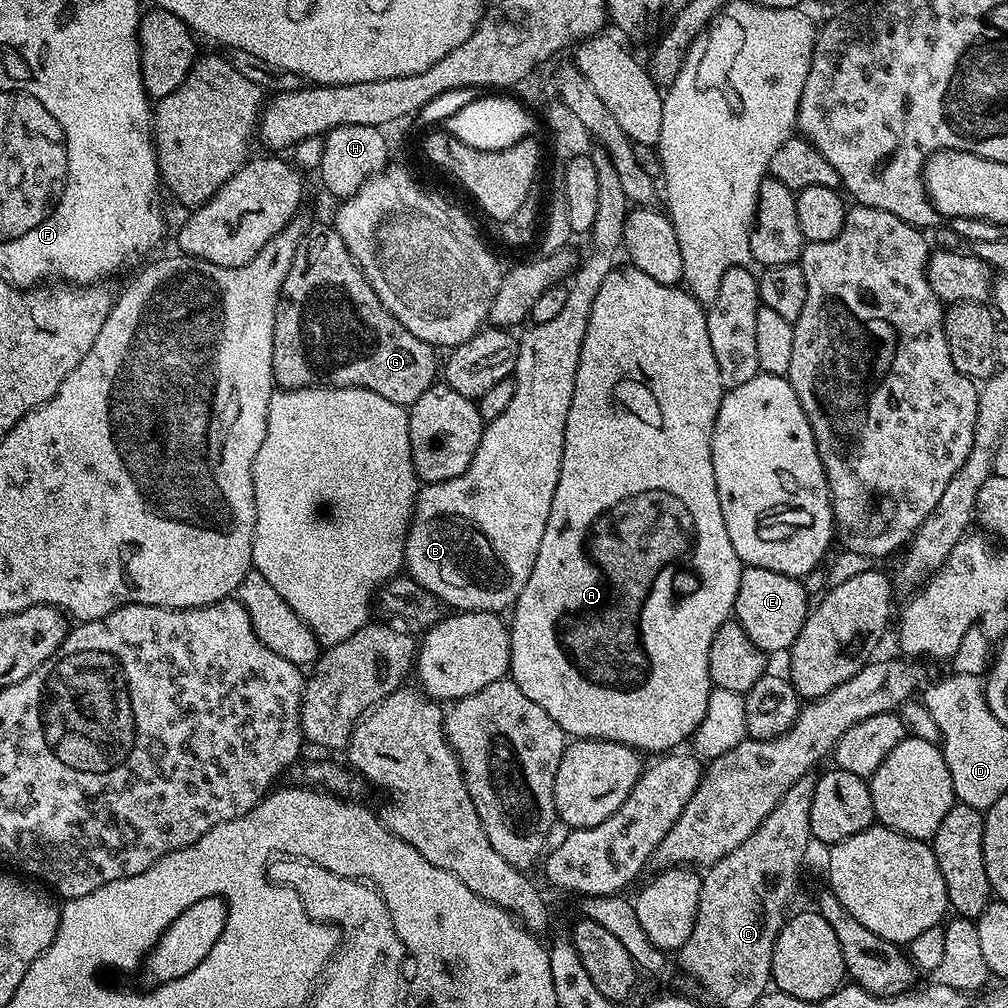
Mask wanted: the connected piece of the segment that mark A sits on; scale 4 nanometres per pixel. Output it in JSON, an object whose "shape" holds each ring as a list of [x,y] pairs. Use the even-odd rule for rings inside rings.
{"shape":[[[631,266],[613,267],[590,310],[590,326],[586,326],[586,338],[578,358],[574,398],[570,402],[570,414],[566,414],[562,470],[558,474],[554,502],[550,502],[546,534],[542,534],[534,570],[530,570],[530,578],[516,599],[516,613],[510,625],[510,679],[530,702],[542,706],[569,737],[618,742],[641,754],[668,754],[679,749],[687,736],[688,739],[695,737],[696,727],[706,718],[706,706],[714,687],[710,678],[710,646],[720,627],[733,615],[745,569],[734,550],[734,542],[730,542],[730,534],[726,534],[722,506],[718,506],[718,486],[714,482],[712,431],[725,391],[714,349],[710,347],[705,305],[698,303],[683,287],[654,282],[654,278],[642,274],[642,270]]]}

